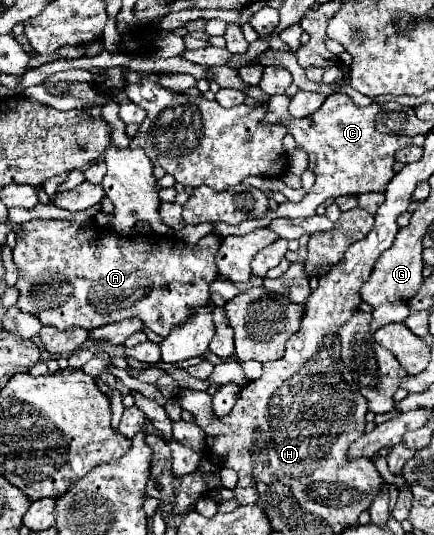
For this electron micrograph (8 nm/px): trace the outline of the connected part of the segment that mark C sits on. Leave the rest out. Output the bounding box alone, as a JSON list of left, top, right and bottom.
[213,94,410,237]

